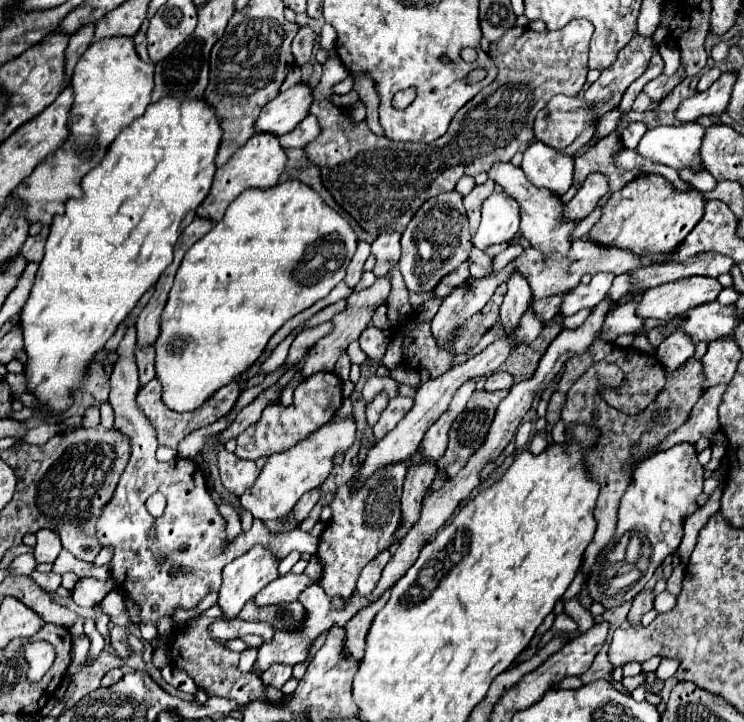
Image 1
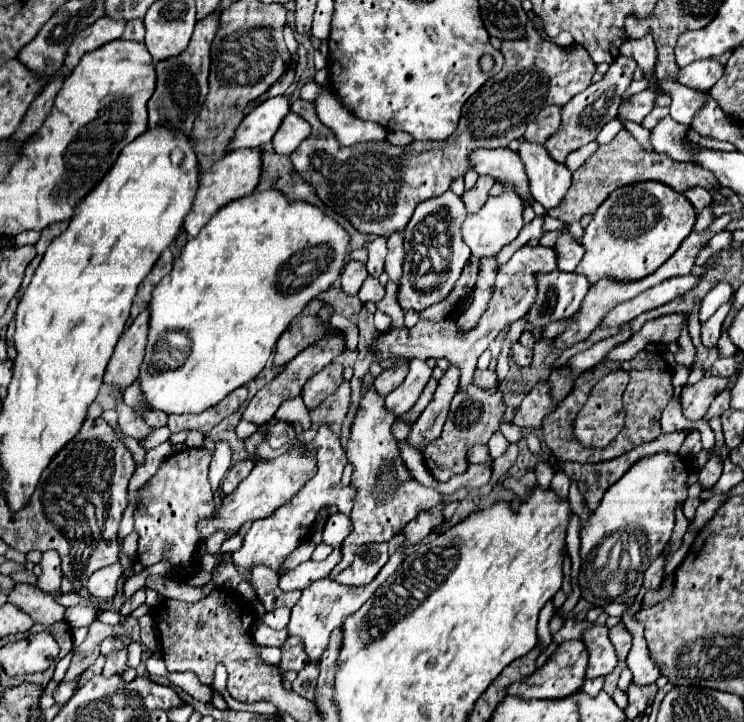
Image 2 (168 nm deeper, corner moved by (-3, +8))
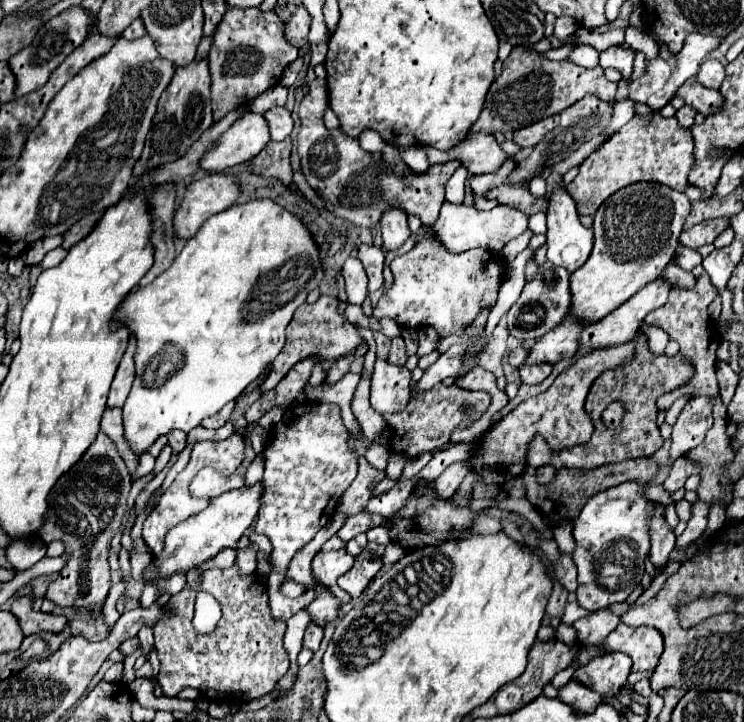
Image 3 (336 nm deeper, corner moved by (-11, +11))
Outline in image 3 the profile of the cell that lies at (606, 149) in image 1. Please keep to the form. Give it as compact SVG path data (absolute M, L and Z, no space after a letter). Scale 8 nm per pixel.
M658 110L648 122L634 116L580 164L580 174L566 190L578 202L578 212L588 216L594 216L608 196L634 182L658 182L684 192L688 188L688 172L692 168L692 148L694 142L690 130L678 126L676 118L662 118Z

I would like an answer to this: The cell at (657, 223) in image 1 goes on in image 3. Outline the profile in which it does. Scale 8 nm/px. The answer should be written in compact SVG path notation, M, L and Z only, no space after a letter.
M636 182L636 184L632 184L632 186L628 186L628 188L622 188L620 192L614 192L608 200L604 200L604 204L598 208L598 212L596 212L596 216L594 216L594 250L592 250L592 254L590 254L590 258L586 260L586 264L582 266L582 268L578 268L574 274L570 274L570 292L572 292L572 312L568 312L568 316L574 316L574 320L584 320L584 324L592 324L592 322L598 322L600 318L604 318L606 314L610 314L612 310L616 310L620 304L624 304L630 296L634 296L640 288L644 288L648 282L652 282L652 280L656 280L660 274L662 274L662 270L666 268L666 264L672 260L672 256L674 256L674 250L676 250L676 246L678 246L678 236L680 236L680 232L682 232L682 226L684 226L684 220L686 220L686 216L690 214L690 202L688 202L688 198L682 194L682 192L676 192L676 190L672 190L672 188L668 188L668 186L664 186L664 184L656 184L656 182Z

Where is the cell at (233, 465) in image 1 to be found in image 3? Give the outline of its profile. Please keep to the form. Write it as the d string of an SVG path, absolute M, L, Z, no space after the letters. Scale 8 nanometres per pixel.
M202 468L190 484L190 492L196 498L216 498L224 492L244 486L244 478L238 474L222 476L214 468Z

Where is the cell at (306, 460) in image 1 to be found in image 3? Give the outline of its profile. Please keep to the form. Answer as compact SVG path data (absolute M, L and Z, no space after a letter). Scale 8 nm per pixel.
M262 484L226 492L226 494L218 496L218 498L212 498L208 502L208 508L204 508L196 516L190 516L188 520L176 524L168 532L168 536L164 538L164 550L160 554L156 554L152 558L152 562L142 572L144 590L140 594L138 604L140 606L152 606L164 594L164 590L160 590L154 584L154 580L162 580L162 578L166 580L166 578L170 578L174 574L186 574L194 566L200 566L206 560L212 560L224 548L236 550L236 564L240 564L240 570L244 574L256 572L256 552L258 552L258 548L256 546L248 546L246 550L238 550L238 540L242 538L242 534L248 530L248 526L252 524L254 516L258 514L260 494L262 494Z

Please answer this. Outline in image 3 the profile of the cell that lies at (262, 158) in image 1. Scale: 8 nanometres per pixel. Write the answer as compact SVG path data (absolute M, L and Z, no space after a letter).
M206 174L204 178L192 182L180 206L174 210L172 230L176 238L192 238L200 224L210 216L232 206L240 196L234 178L224 174Z

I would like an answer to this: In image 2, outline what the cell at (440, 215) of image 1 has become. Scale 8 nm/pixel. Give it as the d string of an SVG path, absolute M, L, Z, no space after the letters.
M452 191L420 203L404 229L404 275L398 287L398 303L402 309L424 311L426 307L442 301L458 281L462 267L470 259L468 245L460 235L460 227L466 219L464 203Z

